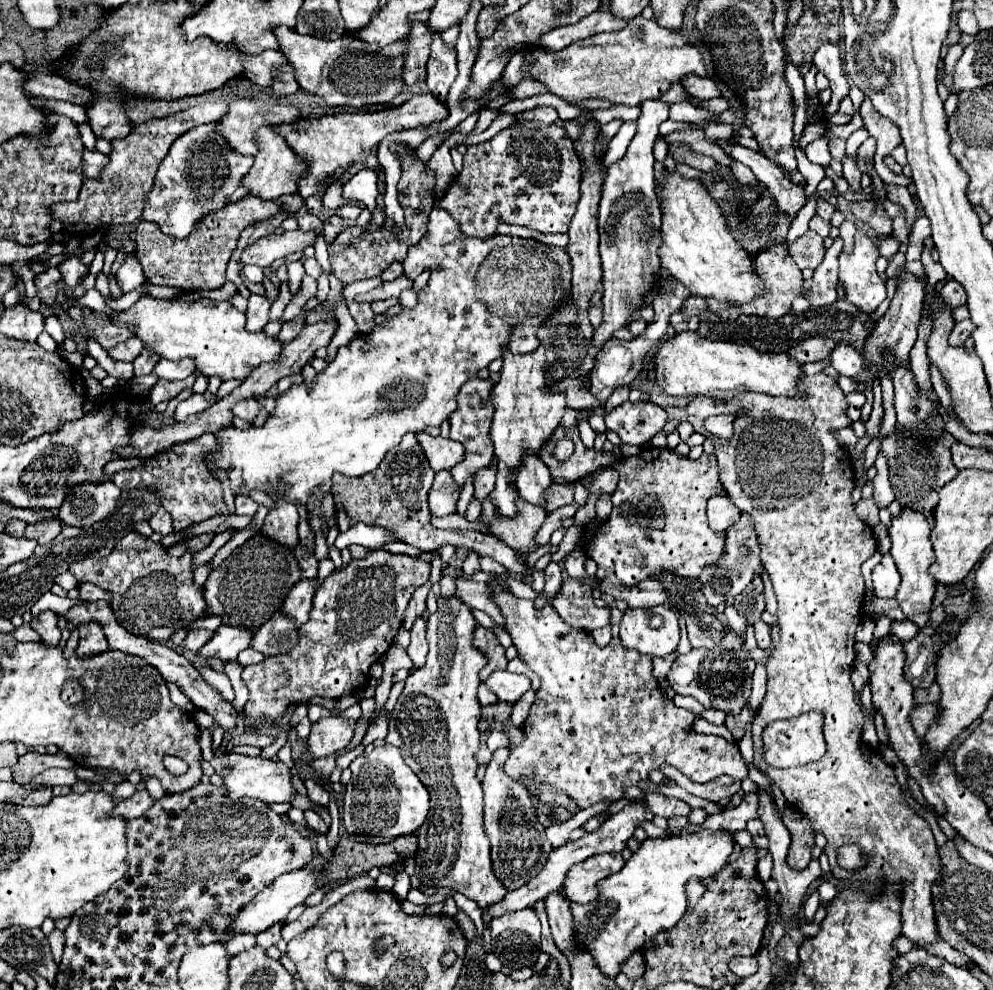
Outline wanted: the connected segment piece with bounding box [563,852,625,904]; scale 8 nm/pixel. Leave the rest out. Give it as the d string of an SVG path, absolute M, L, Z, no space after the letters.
M597 854L591 856L589 860L575 864L573 868L569 868L565 884L563 884L563 894L577 904L587 904L599 898L599 880L619 872L619 868L623 866L623 858L621 854Z

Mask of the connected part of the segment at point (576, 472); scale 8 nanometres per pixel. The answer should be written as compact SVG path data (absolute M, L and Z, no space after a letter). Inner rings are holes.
M559 426L557 432L552 434L549 442L541 448L539 456L549 470L551 470L553 478L563 478L563 480L569 480L569 482L577 482L577 480L593 474L603 464L613 462L611 454L601 454L601 452L595 452L595 450L587 450L583 446L583 442L579 440L579 430L575 426L571 426L571 428ZM561 438L571 438L573 444L575 444L575 452L565 462L559 462L552 454L553 447L557 440L561 440Z

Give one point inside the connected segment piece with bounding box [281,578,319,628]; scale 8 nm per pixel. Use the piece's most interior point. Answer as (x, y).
(298, 604)

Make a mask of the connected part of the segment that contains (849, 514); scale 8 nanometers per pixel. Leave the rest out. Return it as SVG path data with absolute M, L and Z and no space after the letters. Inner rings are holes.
M815 374L815 376L803 376L799 382L797 382L797 396L789 398L789 396L769 396L769 394L759 394L759 392L741 392L737 394L735 398L731 400L715 400L715 398L709 398L709 396L697 396L693 398L689 404L687 404L687 414L689 414L689 422L693 424L695 432L703 434L703 436L709 436L715 444L715 456L717 456L717 462L719 462L719 480L725 488L725 492L731 496L733 504L741 510L741 512L749 512L755 520L755 528L757 528L757 538L759 538L759 544L761 544L761 562L763 562L763 568L767 570L771 582L773 582L773 588L775 588L775 594L777 594L777 602L779 602L779 610L777 610L777 616L781 616L781 620L777 620L777 624L781 622L781 638L779 638L779 644L771 656L771 660L767 662L767 674L769 674L769 680L767 680L767 694L765 694L765 700L753 720L753 748L755 748L755 766L759 770L763 770L777 786L779 790L783 792L783 796L787 798L789 804L797 806L801 812L805 812L807 816L811 816L811 822L815 826L817 832L823 832L825 838L827 838L827 846L825 846L825 854L829 856L829 864L831 864L831 872L845 880L845 878L851 878L857 876L859 882L865 882L865 880L873 880L877 876L885 876L885 882L899 882L903 880L903 908L901 908L901 922L903 922L903 936L907 936L909 940L913 942L919 942L919 944L933 944L937 940L941 940L939 936L939 930L937 930L937 918L933 914L933 898L931 898L931 886L935 882L935 878L939 876L939 870L941 870L941 862L939 862L939 854L937 854L937 846L935 846L935 840L933 840L933 832L927 824L925 818L921 818L905 800L905 794L901 790L901 786L897 784L897 778L895 778L895 772L893 772L893 766L889 766L881 754L877 750L869 750L869 746L861 740L861 728L863 728L863 714L859 710L859 706L855 704L853 700L853 684L851 684L851 664L855 660L855 650L853 650L853 644L855 644L855 630L859 626L859 622L863 620L863 600L865 600L865 580L863 580L863 574L861 574L861 564L877 550L877 542L875 542L875 536L871 532L871 528L867 524L863 524L855 510L853 510L853 500L851 500L851 490L853 490L853 464L851 464L851 458L847 454L847 450L841 448L841 444L837 442L835 434L837 430L841 428L847 428L851 426L851 418L847 416L847 400L845 400L845 394L841 392L841 388L837 386L837 382L825 374ZM737 408L749 408L749 420L733 420L733 436L723 440L719 436L713 436L709 434L705 428L703 428L703 422L711 416L719 416L719 414L735 414ZM805 712L821 712L823 714L823 736L825 736L825 744L827 744L827 752L823 754L823 758L819 758L817 762L809 762L805 766L795 766L795 768L771 768L765 764L763 760L763 740L761 740L761 732L765 730L767 724L775 722L775 720L789 720L789 718L795 718L795 716L801 716ZM843 844L857 844L861 848L861 852L867 856L867 864L859 870L845 870L839 866L837 862L837 850L839 846Z

